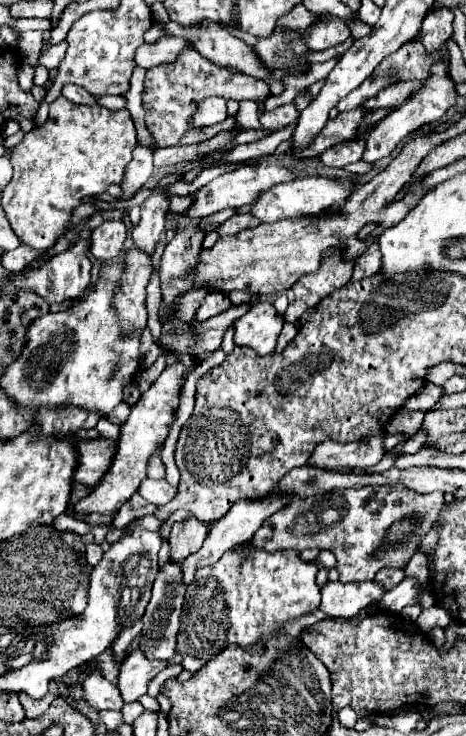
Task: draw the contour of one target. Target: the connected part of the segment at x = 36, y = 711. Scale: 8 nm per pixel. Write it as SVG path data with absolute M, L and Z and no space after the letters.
M50 682L50 690L46 692L46 696L44 698L30 698L30 696L26 696L26 694L20 694L20 702L22 702L22 706L24 706L24 710L26 710L26 718L38 718L38 716L42 716L46 710L48 710L48 706L56 700L56 696L58 696L58 686L56 686L56 682Z

